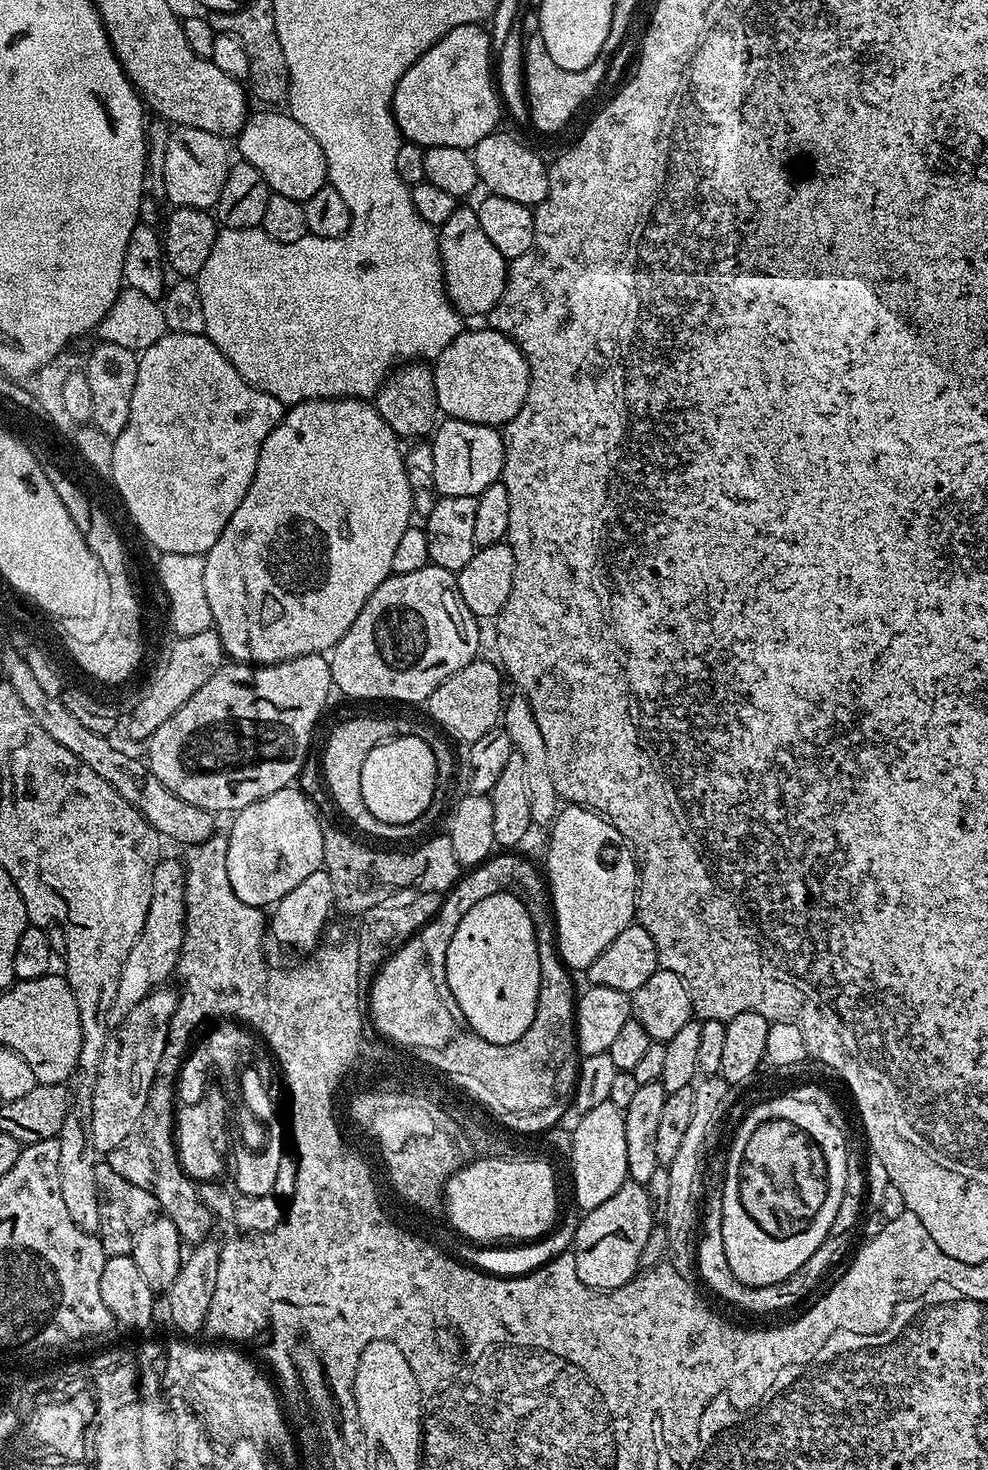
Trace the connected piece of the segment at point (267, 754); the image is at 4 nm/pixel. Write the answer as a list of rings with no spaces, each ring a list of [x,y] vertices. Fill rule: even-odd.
[[[324,654],[299,656],[293,660],[283,660],[277,664],[259,666],[225,662],[214,674],[214,678],[210,678],[210,682],[206,682],[206,686],[202,686],[202,690],[198,690],[198,694],[194,694],[178,711],[170,714],[170,718],[166,718],[166,722],[162,722],[162,726],[158,726],[158,730],[154,730],[154,734],[148,737],[146,741],[148,771],[156,775],[158,782],[162,782],[162,786],[166,786],[166,790],[170,790],[170,794],[182,798],[182,802],[190,802],[190,806],[198,806],[213,814],[221,814],[220,812],[243,813],[254,802],[289,787],[295,781],[292,779],[299,774],[300,767],[303,766],[304,759],[308,756],[308,747],[312,744],[312,731],[316,728],[316,719],[319,718],[320,711],[323,710],[324,703],[328,700],[328,691],[331,693],[333,688],[329,657]]]

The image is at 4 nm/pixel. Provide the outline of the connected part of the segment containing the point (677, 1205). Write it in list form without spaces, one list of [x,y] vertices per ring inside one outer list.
[[[719,1074],[709,1075],[704,1081],[702,1080],[695,1085],[694,1118],[690,1122],[690,1130],[686,1130],[686,1138],[682,1138],[682,1147],[674,1156],[674,1162],[667,1165],[670,1174],[670,1202],[666,1202],[666,1214],[662,1224],[668,1229],[671,1263],[681,1270],[688,1270],[688,1267],[691,1269],[694,1264],[692,1231],[694,1233],[697,1231],[702,1220],[702,1201],[706,1196],[704,1171],[708,1168],[708,1151],[716,1140],[720,1119],[728,1108],[728,1092],[730,1092],[730,1085]]]

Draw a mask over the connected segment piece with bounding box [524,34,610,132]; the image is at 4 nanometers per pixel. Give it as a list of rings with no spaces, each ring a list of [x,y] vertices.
[[[538,34],[527,37],[524,49],[524,86],[528,101],[528,120],[540,132],[556,132],[592,95],[604,80],[609,58],[599,56],[586,70],[562,70],[546,51],[546,42]]]

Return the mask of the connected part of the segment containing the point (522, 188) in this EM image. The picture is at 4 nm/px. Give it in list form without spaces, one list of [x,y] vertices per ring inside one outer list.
[[[497,130],[489,134],[486,138],[482,138],[482,142],[478,142],[475,148],[471,149],[474,158],[474,166],[478,170],[478,178],[483,187],[488,187],[487,191],[493,196],[501,196],[502,198],[511,198],[513,202],[522,202],[529,206],[541,204],[548,193],[548,170],[549,165],[544,164],[544,160],[532,148],[527,148],[522,141],[516,136],[511,136],[508,132]]]

